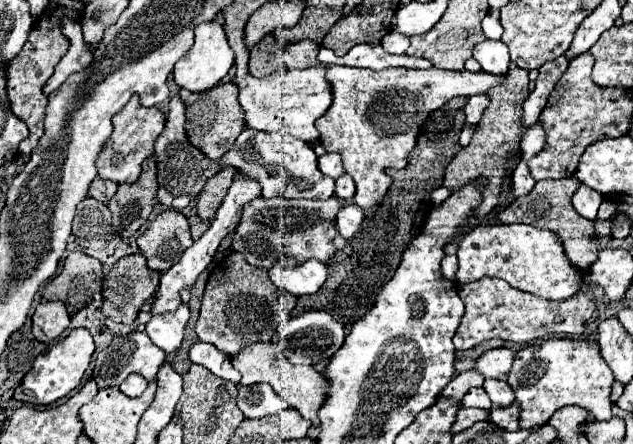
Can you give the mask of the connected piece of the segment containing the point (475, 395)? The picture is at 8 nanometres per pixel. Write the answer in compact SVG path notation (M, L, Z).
M472 388L468 394L466 394L466 400L462 402L464 406L472 406L472 408L482 408L482 410L486 410L486 412L490 412L492 410L492 402L490 402L490 398L486 396L486 392L484 392L484 388Z

